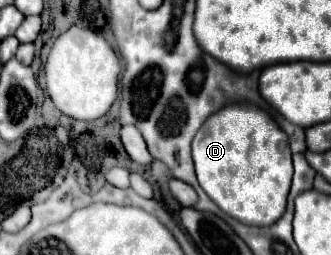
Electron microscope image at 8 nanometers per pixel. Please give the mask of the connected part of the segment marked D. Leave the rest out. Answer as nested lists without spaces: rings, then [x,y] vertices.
[[[230,104],[218,114],[212,114],[198,130],[192,142],[192,158],[196,164],[196,176],[208,198],[228,216],[246,226],[270,226],[286,210],[286,198],[292,184],[292,152],[286,134],[278,124],[254,104]]]

